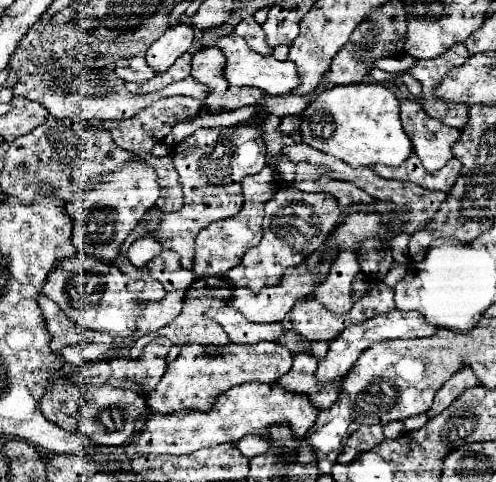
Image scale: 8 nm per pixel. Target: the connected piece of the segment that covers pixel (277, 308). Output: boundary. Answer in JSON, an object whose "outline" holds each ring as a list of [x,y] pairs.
{"outline":[[[321,266],[317,270],[289,268],[289,270],[283,272],[281,282],[277,286],[269,286],[269,288],[257,292],[257,294],[247,290],[247,288],[235,288],[235,296],[233,296],[233,300],[229,300],[229,304],[235,310],[239,310],[249,322],[257,322],[257,324],[277,322],[281,318],[281,314],[287,314],[293,308],[297,298],[307,298],[309,296],[309,288],[317,288],[327,274],[329,274],[329,266]]]}

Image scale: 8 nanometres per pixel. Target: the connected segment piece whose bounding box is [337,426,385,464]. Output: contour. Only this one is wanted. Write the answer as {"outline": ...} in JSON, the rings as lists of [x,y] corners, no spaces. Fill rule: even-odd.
{"outline":[[[361,426],[359,430],[355,430],[349,436],[343,452],[337,456],[337,462],[339,464],[353,462],[353,458],[357,458],[359,452],[365,452],[371,446],[377,446],[379,442],[383,442],[383,438],[385,436],[383,436],[383,428],[381,426]]]}

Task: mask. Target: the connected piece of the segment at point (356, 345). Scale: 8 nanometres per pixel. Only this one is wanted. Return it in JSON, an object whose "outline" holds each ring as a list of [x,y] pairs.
{"outline":[[[391,310],[389,314],[379,314],[373,316],[365,322],[353,324],[349,328],[345,328],[335,340],[331,340],[329,344],[329,352],[325,354],[323,360],[319,360],[319,368],[317,368],[317,378],[327,384],[331,380],[343,378],[351,368],[353,362],[365,352],[365,346],[373,344],[373,342],[383,342],[383,340],[395,340],[395,338],[423,338],[423,336],[433,336],[435,334],[435,326],[427,324],[423,314],[419,312],[403,312],[403,310]]]}

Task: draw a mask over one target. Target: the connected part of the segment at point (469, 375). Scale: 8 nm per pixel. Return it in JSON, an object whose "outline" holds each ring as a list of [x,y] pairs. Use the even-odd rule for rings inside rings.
{"outline":[[[463,366],[463,368],[457,370],[457,372],[443,384],[443,388],[437,392],[437,396],[435,396],[435,400],[433,400],[433,406],[431,406],[431,410],[427,412],[427,416],[433,418],[433,416],[441,414],[457,396],[461,396],[465,390],[475,388],[475,386],[477,386],[477,378],[475,378],[473,370],[471,370],[469,366]]]}

